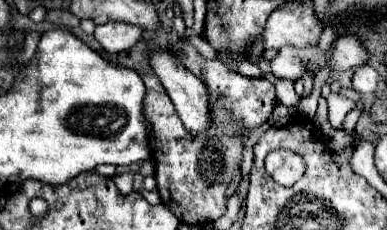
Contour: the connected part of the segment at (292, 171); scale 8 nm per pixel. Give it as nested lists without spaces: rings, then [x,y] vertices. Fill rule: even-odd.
[[[276,149],[265,158],[265,169],[277,183],[293,185],[305,171],[305,163],[299,155],[285,149]]]

